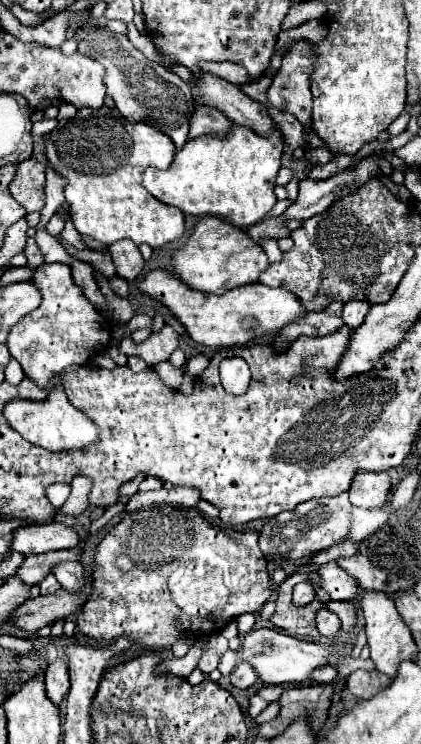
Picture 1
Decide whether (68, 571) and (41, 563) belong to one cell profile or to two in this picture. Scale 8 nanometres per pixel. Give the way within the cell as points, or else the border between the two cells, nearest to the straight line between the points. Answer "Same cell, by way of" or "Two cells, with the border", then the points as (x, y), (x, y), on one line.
Two cells, with the border (51, 573), (52, 566), (55, 566), (60, 562), (79, 561)

